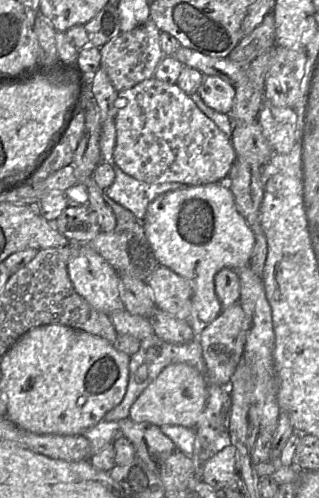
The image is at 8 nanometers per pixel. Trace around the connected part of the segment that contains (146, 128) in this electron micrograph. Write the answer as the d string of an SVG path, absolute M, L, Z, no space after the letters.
M151 77L130 89L118 92L115 108L117 136L113 159L127 175L149 184L182 183L195 186L226 181L237 159L231 139L176 84Z

